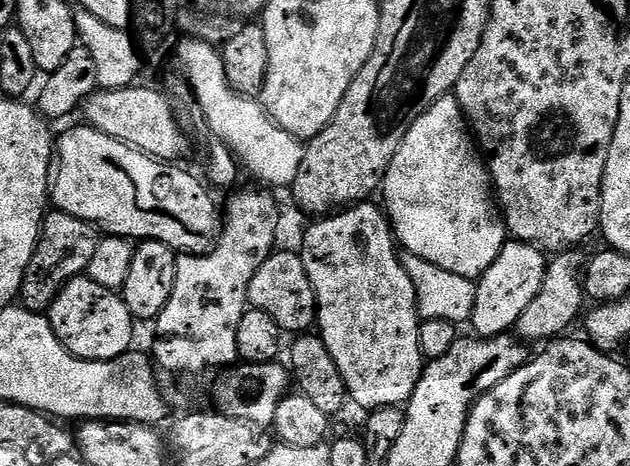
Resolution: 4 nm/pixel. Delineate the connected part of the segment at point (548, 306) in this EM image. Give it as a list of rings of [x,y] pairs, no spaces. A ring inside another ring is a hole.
[[[560,251],[555,254],[556,257],[547,262],[542,279],[542,287],[538,295],[534,295],[530,307],[522,311],[518,323],[514,326],[514,333],[521,342],[548,343],[553,339],[569,332],[568,328],[581,316],[582,310],[586,305],[584,287],[582,284],[582,266],[585,264],[585,254],[580,251]],[[584,305],[584,306],[583,306]],[[580,308],[581,313],[580,313]],[[580,313],[580,314],[579,314]]]

